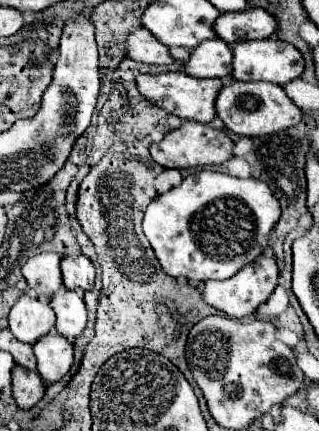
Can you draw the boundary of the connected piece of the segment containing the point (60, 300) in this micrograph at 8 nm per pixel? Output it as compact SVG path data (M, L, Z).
M61 287L57 293L53 293L51 307L57 315L55 329L73 343L87 325L85 301L81 299L81 295L77 291L69 291L69 289Z

